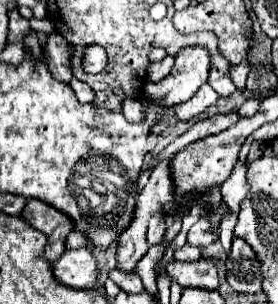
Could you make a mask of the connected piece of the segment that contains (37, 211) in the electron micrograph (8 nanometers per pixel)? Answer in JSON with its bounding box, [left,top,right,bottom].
[21,199,75,263]

